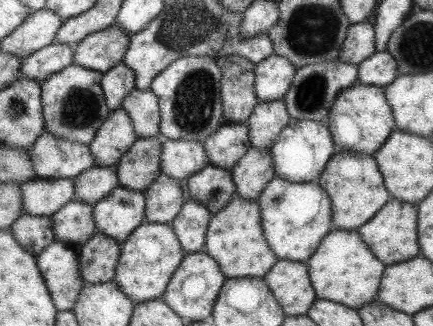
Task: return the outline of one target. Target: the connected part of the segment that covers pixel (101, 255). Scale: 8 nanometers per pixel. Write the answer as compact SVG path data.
M95 233L86 243L76 248L78 274L83 283L110 282L120 255L120 243L105 234Z

